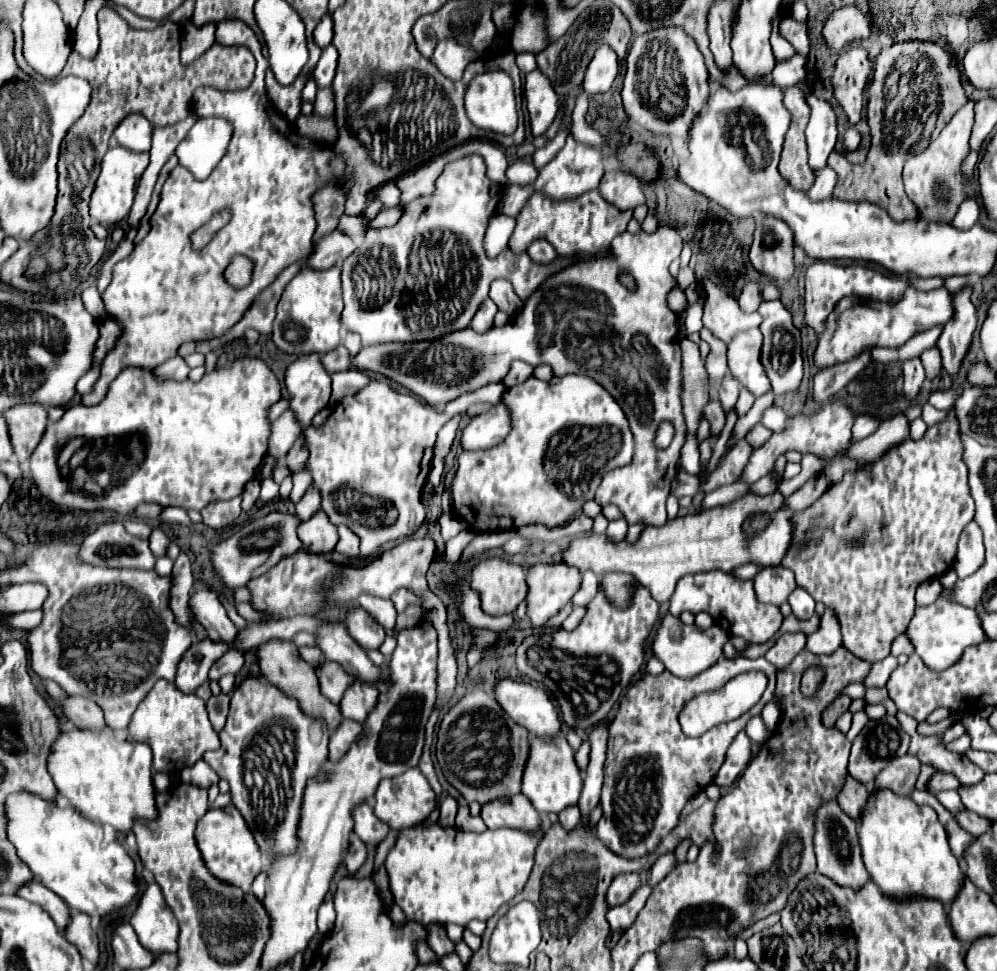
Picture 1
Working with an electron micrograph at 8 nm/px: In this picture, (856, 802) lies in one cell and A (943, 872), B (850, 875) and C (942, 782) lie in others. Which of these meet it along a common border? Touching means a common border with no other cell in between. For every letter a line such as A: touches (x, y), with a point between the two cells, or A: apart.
A: touches (863, 805)
B: touches (845, 811)
C: apart

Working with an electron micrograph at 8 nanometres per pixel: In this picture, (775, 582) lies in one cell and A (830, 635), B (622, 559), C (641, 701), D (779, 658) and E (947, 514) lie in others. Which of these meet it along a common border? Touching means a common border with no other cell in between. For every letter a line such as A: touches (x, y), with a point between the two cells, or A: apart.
A: apart
B: touches (771, 566)
C: apart
D: apart
E: touches (792, 573)

